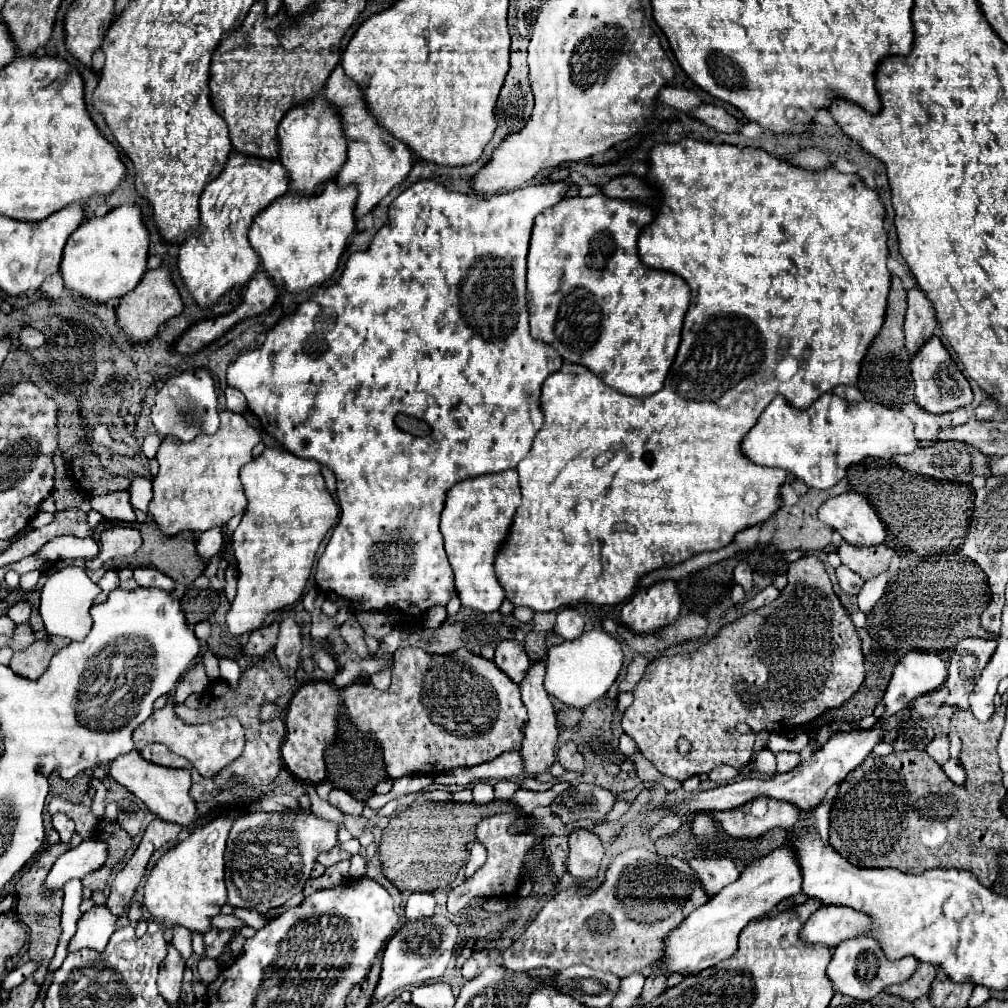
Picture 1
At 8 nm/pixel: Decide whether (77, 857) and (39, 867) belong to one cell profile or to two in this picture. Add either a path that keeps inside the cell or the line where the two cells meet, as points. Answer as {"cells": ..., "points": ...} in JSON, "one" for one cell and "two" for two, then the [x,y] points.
{"cells":"two","points":[[63,889],[55,892],[49,891],[43,885],[44,880],[50,873],[54,862],[64,852],[78,846],[83,839]]}

